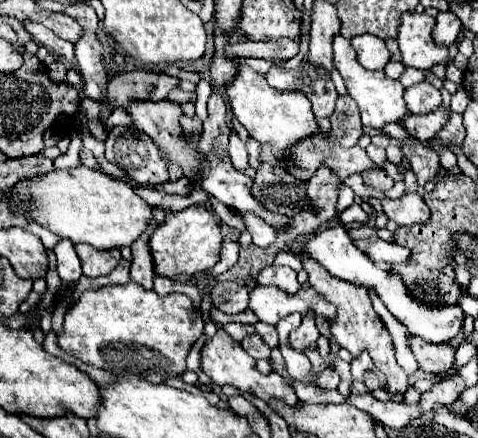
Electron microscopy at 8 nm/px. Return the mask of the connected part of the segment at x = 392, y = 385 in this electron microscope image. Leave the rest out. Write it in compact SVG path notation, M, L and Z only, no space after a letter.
M298 252L298 256L302 258L304 270L308 272L310 286L324 300L328 300L328 302L332 302L336 306L338 316L336 316L336 322L330 326L330 332L336 338L336 342L342 348L346 348L354 358L358 358L362 352L368 352L372 362L374 362L374 366L376 366L376 370L384 374L384 380L380 380L374 372L366 372L366 376L364 376L366 388L370 388L370 390L386 390L390 394L404 394L410 388L410 378L408 378L408 374L402 370L402 366L396 360L396 348L392 344L392 336L390 336L386 324L382 322L382 318L374 312L370 296L368 296L368 290L362 288L362 286L356 286L356 284L350 284L346 280L338 280L338 278L330 276L320 264L316 264L314 260L302 256L300 252Z

